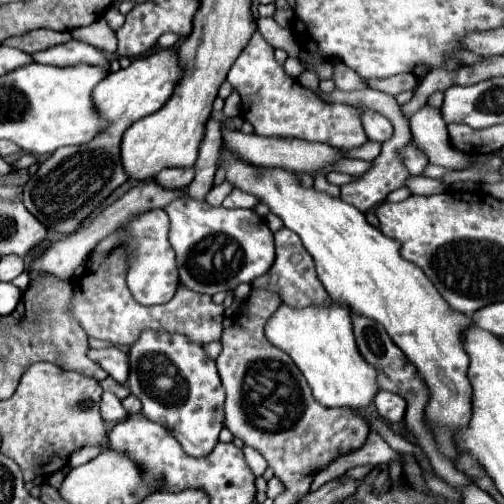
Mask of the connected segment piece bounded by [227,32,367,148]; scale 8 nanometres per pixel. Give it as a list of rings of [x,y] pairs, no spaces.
[[[259,32],[253,34],[245,50],[239,54],[227,80],[241,94],[243,114],[251,126],[255,124],[255,134],[291,136],[299,140],[307,138],[307,142],[323,142],[335,148],[357,148],[367,140],[357,110],[347,104],[325,104],[295,78],[279,70],[273,58],[273,48],[259,36]]]

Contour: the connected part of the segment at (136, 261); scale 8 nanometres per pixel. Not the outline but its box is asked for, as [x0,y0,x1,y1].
[117,208,179,304]

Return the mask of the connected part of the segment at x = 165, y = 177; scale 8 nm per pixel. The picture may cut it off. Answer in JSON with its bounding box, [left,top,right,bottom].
[155,168,195,188]

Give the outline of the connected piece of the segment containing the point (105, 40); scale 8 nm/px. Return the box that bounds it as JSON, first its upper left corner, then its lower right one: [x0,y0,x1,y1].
[71,18,117,52]

